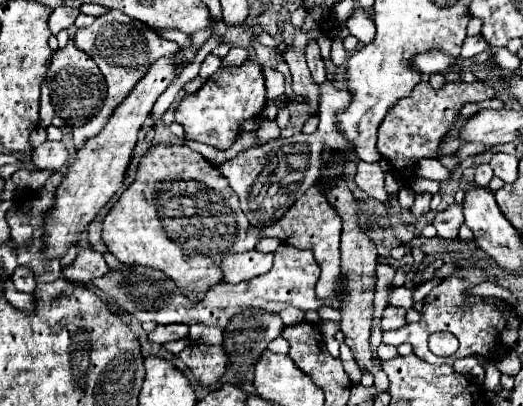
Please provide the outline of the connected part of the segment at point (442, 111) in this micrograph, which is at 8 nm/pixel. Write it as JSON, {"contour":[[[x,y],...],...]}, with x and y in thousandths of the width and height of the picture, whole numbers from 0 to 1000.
{"contour":[[[815,195],[799,204],[799,214],[788,224],[788,234],[765,244],[753,268],[742,273],[738,293],[730,298],[721,325],[721,367],[746,401],[753,431],[769,431],[772,421],[788,421],[795,401],[811,387],[841,387],[841,352],[853,337],[853,328],[872,303],[872,283],[891,254],[918,254],[929,244],[952,239],[948,219],[929,209],[925,200],[906,204],[849,204],[845,219],[830,219]]]}

